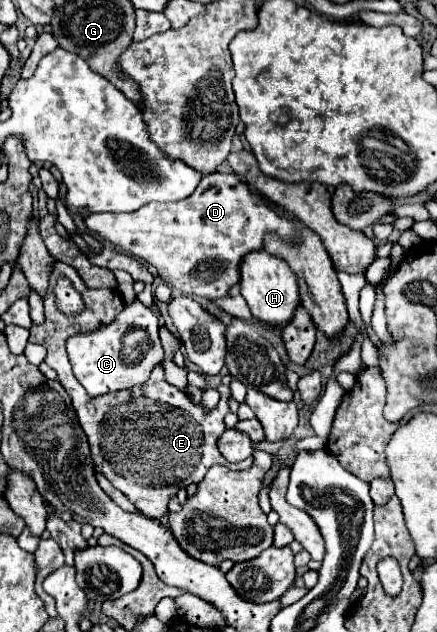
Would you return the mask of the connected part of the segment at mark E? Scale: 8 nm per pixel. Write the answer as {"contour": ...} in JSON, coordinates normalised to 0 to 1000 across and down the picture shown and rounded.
{"contour":[[[133,416],[133,422],[124,426],[119,441],[128,445],[133,438],[151,438],[165,454],[188,467],[192,489],[169,498],[146,498],[128,486],[128,467],[110,464],[101,476],[105,508],[69,521],[69,543],[92,543],[110,552],[105,574],[133,590],[133,603],[165,631],[183,672],[201,688],[220,748],[233,748],[265,774],[302,790],[320,812],[366,821],[384,812],[389,786],[403,783],[416,771],[426,774],[439,764],[458,764],[485,736],[499,733],[540,745],[572,739],[577,723],[547,733],[522,733],[494,707],[494,695],[513,685],[513,657],[526,650],[522,631],[531,622],[522,609],[499,612],[503,638],[481,653],[467,653],[462,641],[444,641],[426,622],[384,609],[371,581],[352,581],[343,606],[334,606],[334,612],[206,628],[165,593],[165,581],[156,578],[151,562],[151,536],[188,524],[208,525],[243,511],[256,511],[261,502],[284,489],[284,473],[265,457],[197,454],[174,426],[151,416]]]}

